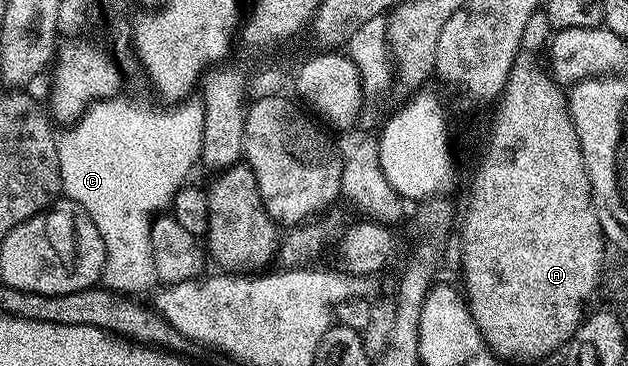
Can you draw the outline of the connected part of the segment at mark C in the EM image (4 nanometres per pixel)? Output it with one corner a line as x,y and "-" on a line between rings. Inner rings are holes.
198,97
162,105
166,107
153,107
150,103
122,98
98,100
79,117
77,123
67,126
63,130
66,132
58,135
58,160
62,195
92,217
92,225
96,225
96,229
100,229
100,237
104,237
107,253
130,251
119,257
114,275
105,276
105,286
111,291
134,297
139,294
137,291
146,291
153,283
159,282
156,265
149,255
152,225
156,216
173,204
175,193
189,180
186,178
194,163
196,167
199,162
204,137
204,105

